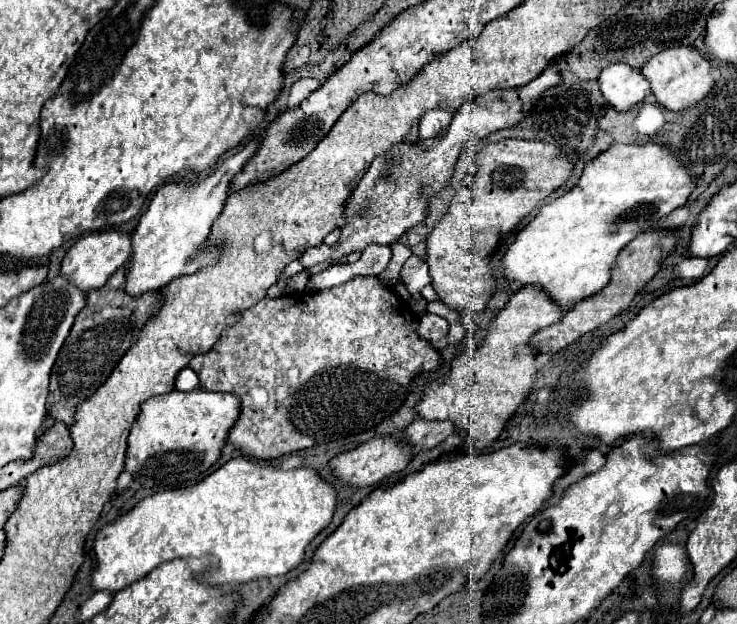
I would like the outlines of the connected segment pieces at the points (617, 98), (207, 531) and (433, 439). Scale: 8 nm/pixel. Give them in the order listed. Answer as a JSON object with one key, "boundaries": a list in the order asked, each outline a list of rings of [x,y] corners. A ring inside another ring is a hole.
{"boundaries":[[[[623,62],[607,66],[599,76],[599,86],[605,100],[621,112],[627,112],[639,104],[649,90],[649,82],[643,74]]],[[[237,456],[199,484],[147,496],[129,514],[121,516],[113,524],[107,524],[95,538],[97,566],[91,572],[91,588],[111,590],[111,594],[115,594],[117,590],[127,588],[131,582],[145,578],[161,562],[185,556],[217,560],[219,566],[211,568],[203,580],[219,586],[283,576],[303,562],[305,548],[331,522],[335,506],[337,490],[313,468],[301,466],[293,470],[281,470],[279,466],[263,466],[251,458]]],[[[423,418],[415,420],[403,434],[403,438],[413,446],[415,452],[429,450],[441,444],[447,436],[455,434],[455,424],[443,420],[443,422],[427,422]]]]}

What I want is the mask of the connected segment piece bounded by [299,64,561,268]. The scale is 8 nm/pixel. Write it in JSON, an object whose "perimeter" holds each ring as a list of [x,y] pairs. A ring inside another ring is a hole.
{"perimeter":[[[551,64],[543,70],[539,78],[529,82],[523,88],[515,90],[501,90],[501,92],[489,92],[483,94],[467,104],[463,104],[457,114],[453,114],[451,126],[447,132],[433,142],[427,142],[427,150],[421,150],[411,146],[399,146],[395,152],[395,168],[393,162],[387,162],[385,158],[377,158],[367,174],[361,178],[359,186],[355,188],[355,194],[351,194],[351,200],[345,206],[345,218],[347,226],[341,228],[341,238],[335,246],[327,246],[325,242],[321,246],[315,246],[299,258],[299,262],[307,268],[317,262],[327,260],[339,260],[341,256],[347,256],[355,250],[363,250],[369,244],[391,244],[403,236],[409,228],[421,224],[429,214],[429,198],[437,194],[437,190],[445,190],[451,184],[451,176],[455,170],[455,162],[461,158],[463,150],[487,138],[489,134],[497,130],[505,130],[505,126],[515,126],[523,114],[531,114],[535,110],[533,102],[539,102],[543,98],[543,92],[549,88],[555,88],[561,82],[561,72],[557,64]]]}

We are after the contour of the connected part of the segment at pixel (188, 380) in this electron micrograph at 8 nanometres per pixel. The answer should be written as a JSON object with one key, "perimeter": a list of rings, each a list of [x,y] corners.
{"perimeter":[[[183,368],[177,376],[177,390],[193,390],[199,388],[199,376],[195,376],[195,372],[191,368]]]}

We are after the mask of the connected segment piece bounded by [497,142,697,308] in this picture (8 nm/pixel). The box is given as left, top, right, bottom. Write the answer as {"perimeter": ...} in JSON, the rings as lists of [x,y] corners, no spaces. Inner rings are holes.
{"perimeter":[[[615,144],[597,158],[585,164],[583,176],[579,184],[549,202],[539,210],[539,214],[517,232],[515,242],[509,244],[503,262],[497,266],[499,274],[507,276],[513,282],[521,284],[541,284],[543,290],[561,306],[573,306],[583,298],[599,292],[609,284],[611,270],[617,264],[619,252],[647,226],[659,222],[663,216],[671,214],[675,208],[683,206],[691,192],[697,186],[697,176],[681,164],[675,154],[671,154],[671,146],[665,144]]]}

